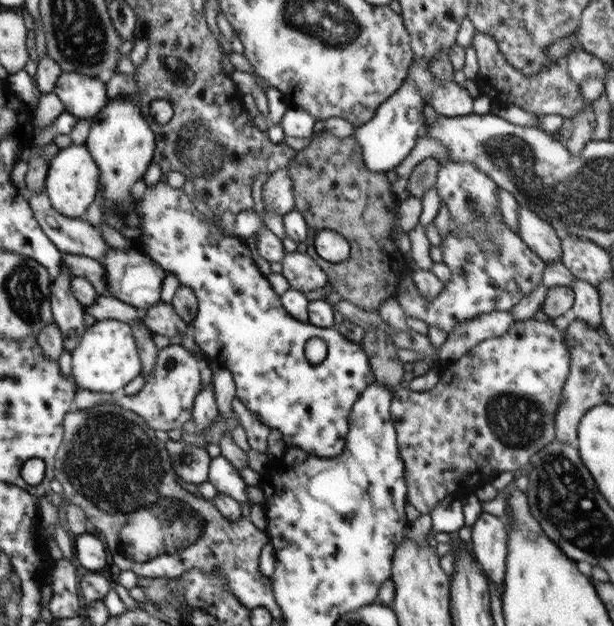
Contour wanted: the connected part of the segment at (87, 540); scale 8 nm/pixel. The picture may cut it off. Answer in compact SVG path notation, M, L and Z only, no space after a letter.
M83 533L76 535L75 553L81 567L97 573L109 562L104 540L96 533Z

